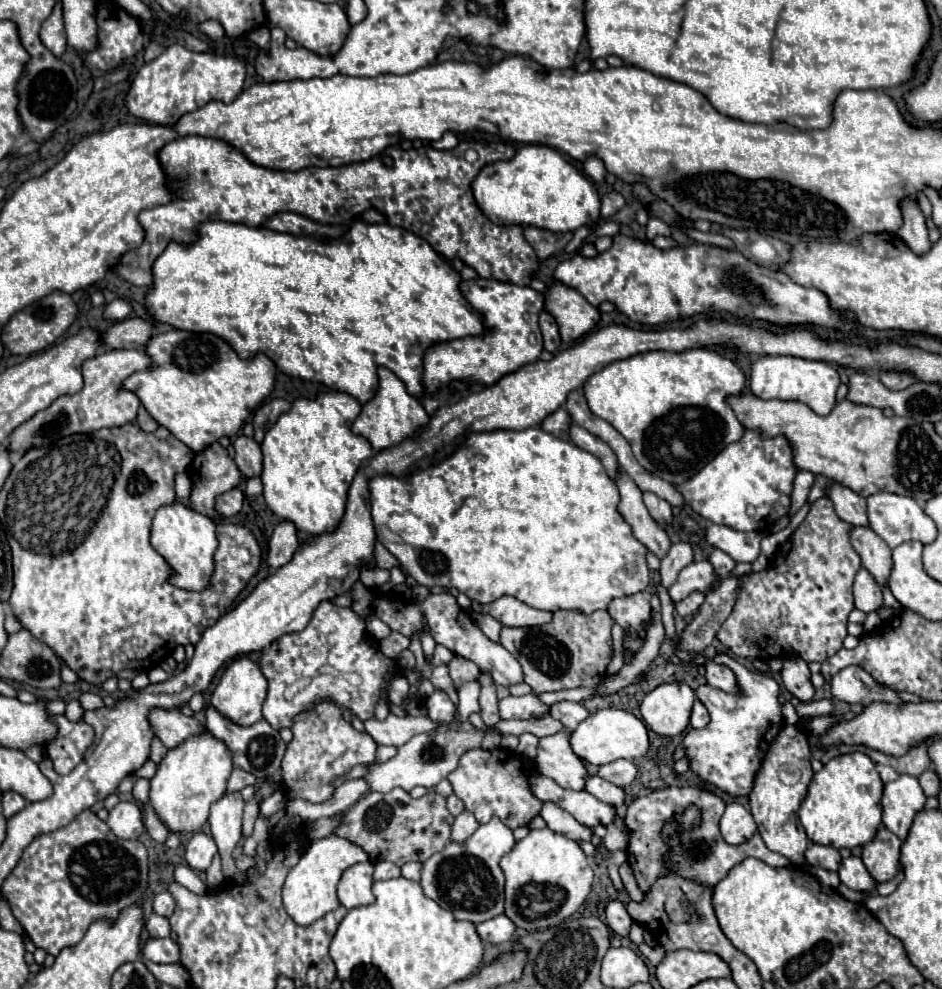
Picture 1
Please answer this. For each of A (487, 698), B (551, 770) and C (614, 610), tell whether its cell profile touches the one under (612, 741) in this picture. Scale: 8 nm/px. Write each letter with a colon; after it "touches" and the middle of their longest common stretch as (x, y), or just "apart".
A: apart
B: touches (573, 751)
C: apart

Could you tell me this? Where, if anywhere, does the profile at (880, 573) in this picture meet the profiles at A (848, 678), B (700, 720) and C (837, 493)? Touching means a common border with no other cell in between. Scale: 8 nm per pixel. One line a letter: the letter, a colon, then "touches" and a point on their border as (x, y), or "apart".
A: apart
B: apart
C: touches (860, 525)

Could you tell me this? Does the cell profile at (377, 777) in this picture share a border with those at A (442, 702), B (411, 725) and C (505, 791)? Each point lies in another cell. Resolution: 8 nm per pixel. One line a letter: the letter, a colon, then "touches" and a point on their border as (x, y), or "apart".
A: touches (447, 724)
B: touches (418, 733)
C: touches (459, 760)

